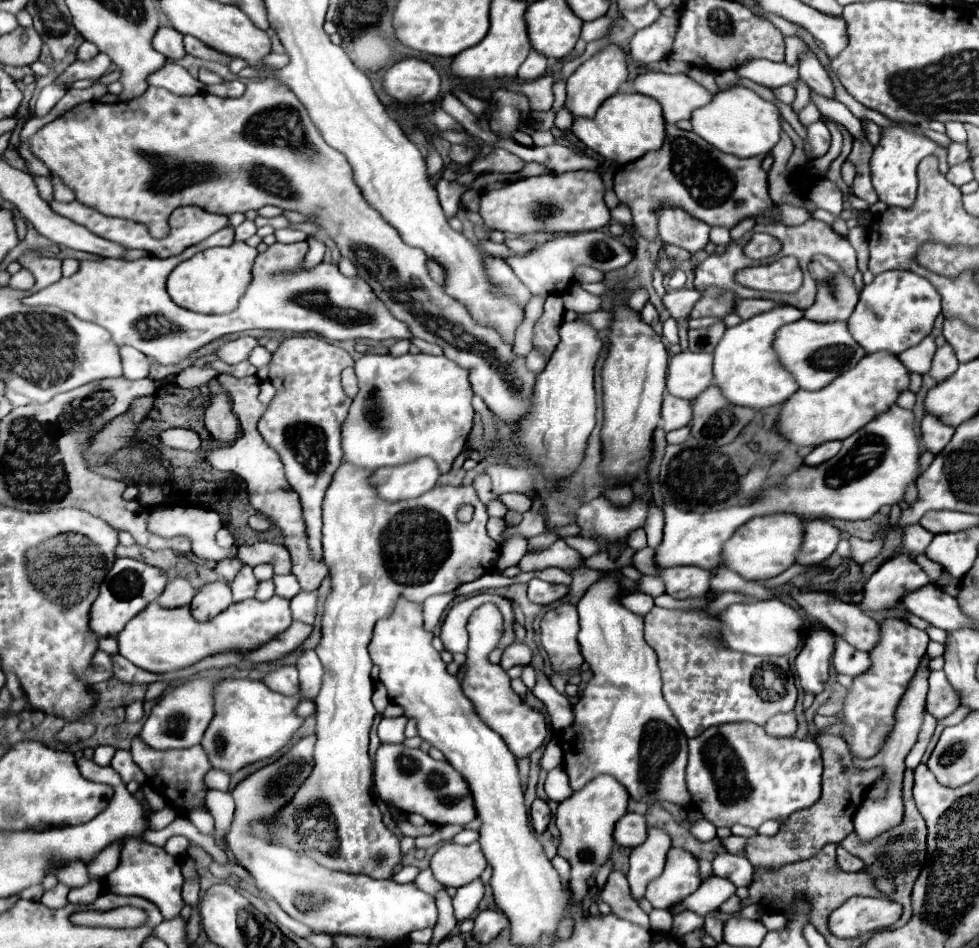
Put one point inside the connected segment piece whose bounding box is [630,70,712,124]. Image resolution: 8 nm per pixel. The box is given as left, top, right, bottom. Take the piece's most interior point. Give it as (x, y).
(678, 95)

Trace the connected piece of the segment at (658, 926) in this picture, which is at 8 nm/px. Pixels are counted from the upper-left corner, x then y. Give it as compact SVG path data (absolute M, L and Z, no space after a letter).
M652 910L650 912L650 926L654 932L670 932L672 914L668 910Z

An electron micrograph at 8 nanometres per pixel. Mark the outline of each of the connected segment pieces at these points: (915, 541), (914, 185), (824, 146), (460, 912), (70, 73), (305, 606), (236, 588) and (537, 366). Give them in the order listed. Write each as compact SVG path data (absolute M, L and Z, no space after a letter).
M912 524L904 528L904 542L902 542L902 550L912 554L912 556L920 556L926 552L926 546L932 542L934 534L924 530L920 524Z
M892 122L892 126L882 128L880 134L880 142L878 146L874 146L872 152L872 160L870 160L870 172L872 172L872 184L878 192L878 198L888 204L888 206L900 206L900 208L908 208L914 204L916 200L916 190L918 190L918 176L916 176L916 168L920 164L922 158L926 156L936 156L940 162L940 172L946 174L948 172L948 160L946 160L946 148L942 148L940 144L936 144L934 140L930 140L928 136L914 132L912 126L916 124L908 124L908 122Z
M812 122L808 126L808 138L810 138L810 144L812 144L812 150L814 150L814 156L820 158L828 152L830 148L830 132L826 128L824 122Z
M480 878L472 880L472 884L466 884L466 886L460 886L456 896L452 898L452 904L454 904L454 914L458 918L458 922L470 918L476 908L478 908L478 902L482 900L484 896L484 884Z
M98 54L96 58L92 58L88 62L76 60L56 78L54 84L74 84L76 80L98 80L100 76L106 74L106 70L110 66L112 66L112 62L106 54Z
M300 592L290 600L292 620L312 624L316 616L316 592Z
M242 566L242 570L240 570L240 572L236 574L236 578L230 582L234 602L246 600L246 598L254 598L256 584L258 584L258 580L254 578L252 568L250 568L250 566Z
M530 352L530 354L526 356L526 368L532 370L534 374L542 372L542 370L546 368L546 360L544 360L544 356L538 354L538 352Z

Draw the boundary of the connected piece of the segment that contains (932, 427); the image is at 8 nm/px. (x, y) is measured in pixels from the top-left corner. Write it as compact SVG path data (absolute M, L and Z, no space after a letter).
M924 416L922 424L920 424L920 432L922 432L924 448L930 450L932 454L938 454L950 442L950 438L954 434L954 428L942 424L934 416Z

